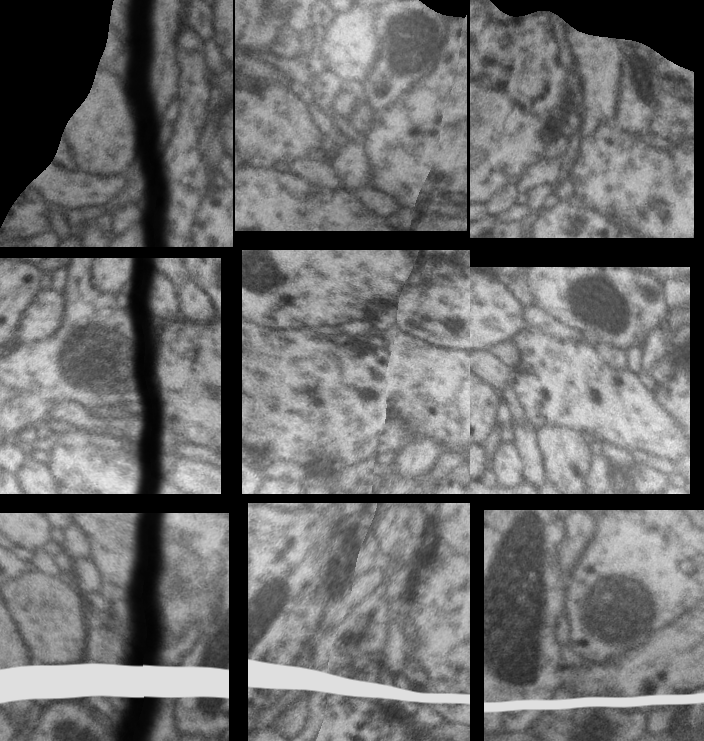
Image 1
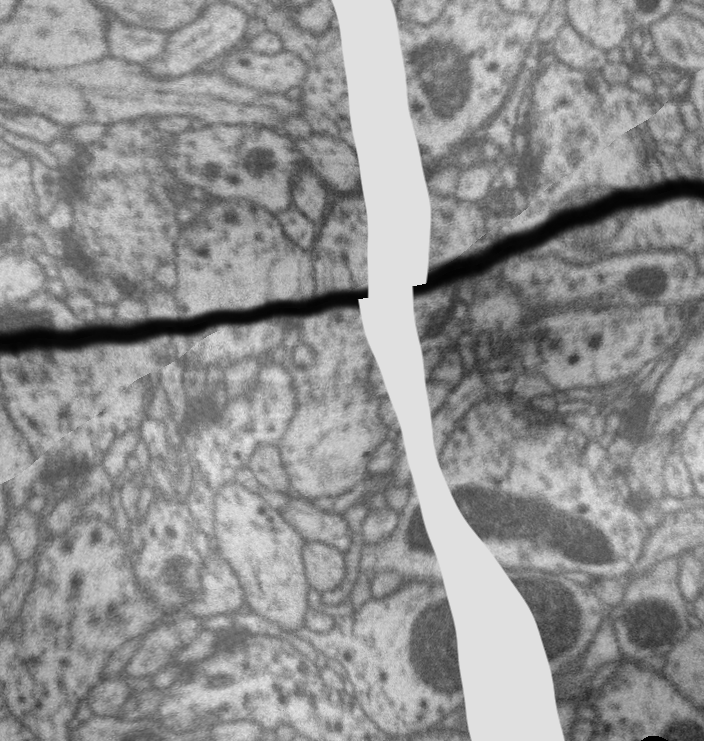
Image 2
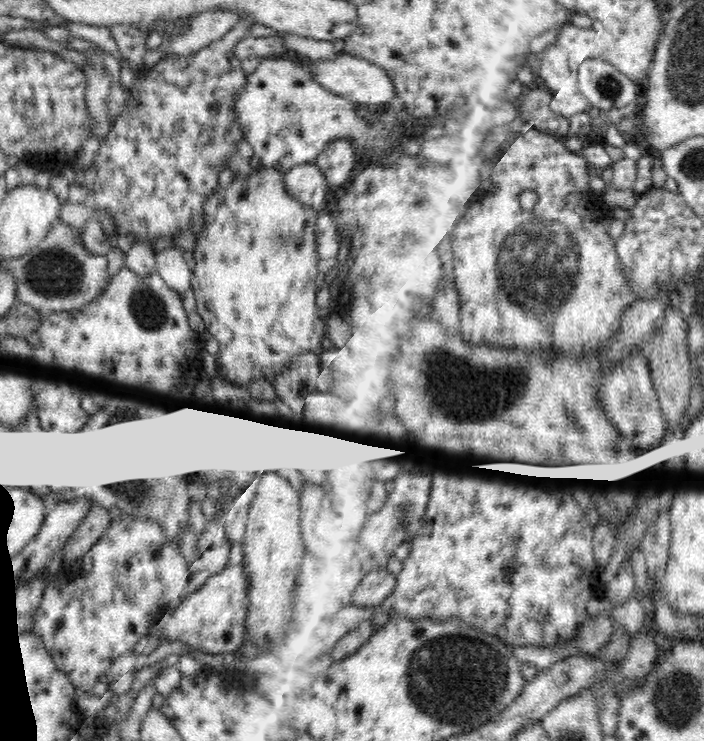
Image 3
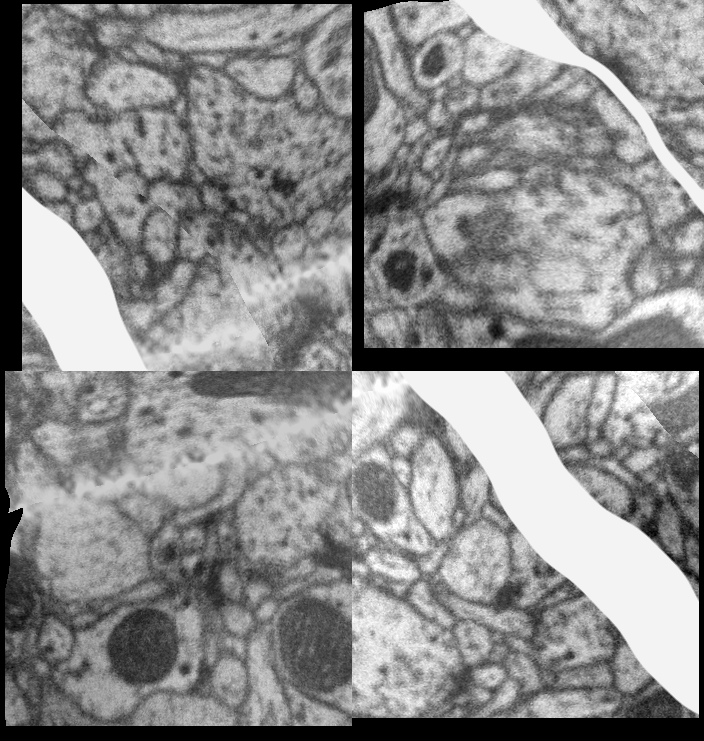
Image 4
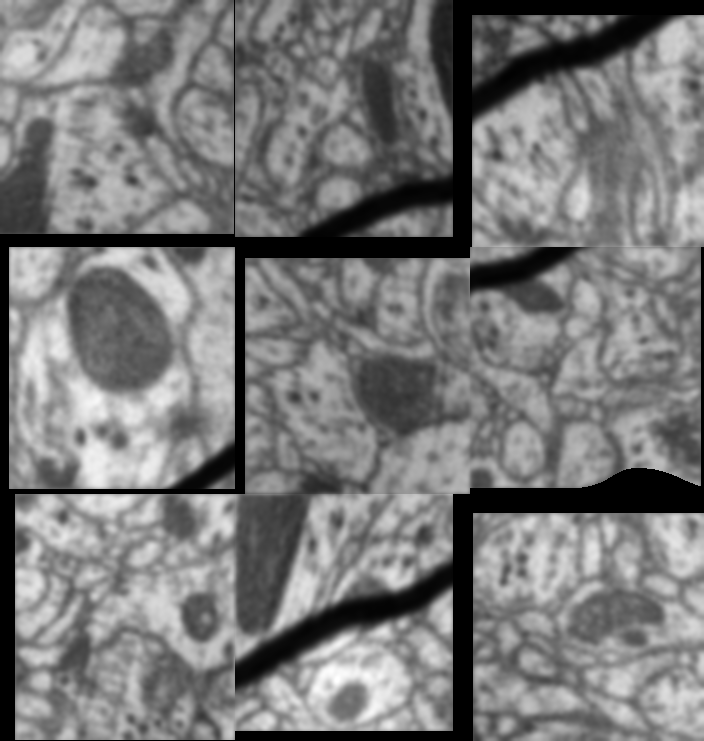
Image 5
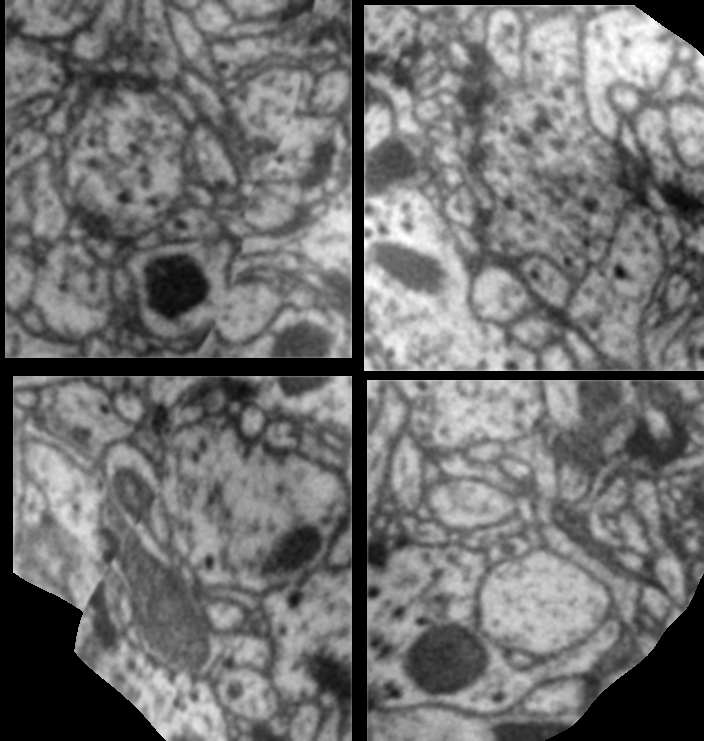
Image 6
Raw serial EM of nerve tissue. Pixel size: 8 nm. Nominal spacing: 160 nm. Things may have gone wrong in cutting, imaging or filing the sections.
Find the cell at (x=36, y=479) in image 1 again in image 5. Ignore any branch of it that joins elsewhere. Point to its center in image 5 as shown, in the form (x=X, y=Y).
(x=24, y=625)

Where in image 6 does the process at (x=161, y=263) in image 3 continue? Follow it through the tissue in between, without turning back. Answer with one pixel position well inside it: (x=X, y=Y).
(x=213, y=16)

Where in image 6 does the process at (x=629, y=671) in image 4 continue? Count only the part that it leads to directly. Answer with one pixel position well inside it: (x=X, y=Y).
(x=18, y=271)

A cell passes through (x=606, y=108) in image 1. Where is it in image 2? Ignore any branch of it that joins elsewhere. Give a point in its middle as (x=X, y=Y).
(x=0, y=461)

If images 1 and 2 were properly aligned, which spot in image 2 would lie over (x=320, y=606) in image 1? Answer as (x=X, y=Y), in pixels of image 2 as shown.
(x=550, y=356)

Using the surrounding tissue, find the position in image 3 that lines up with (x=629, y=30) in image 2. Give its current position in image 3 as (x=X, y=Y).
(x=585, y=118)

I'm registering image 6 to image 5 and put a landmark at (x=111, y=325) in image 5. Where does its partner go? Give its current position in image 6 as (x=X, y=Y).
(x=436, y=664)

